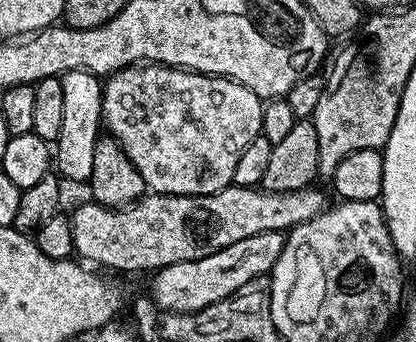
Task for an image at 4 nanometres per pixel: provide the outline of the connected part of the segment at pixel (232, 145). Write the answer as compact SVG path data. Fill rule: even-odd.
M134 65L108 76L104 80L101 92L103 93L101 121L104 130L120 145L123 153L127 153L127 157L131 157L131 165L135 165L135 169L139 169L139 177L143 177L146 188L158 195L206 195L222 191L224 187L232 184L235 177L235 165L239 165L239 156L243 154L243 149L247 149L247 145L251 145L253 138L261 134L263 101L242 83L236 83L233 79L224 79L222 75L200 75L198 71L187 71L183 67Z

